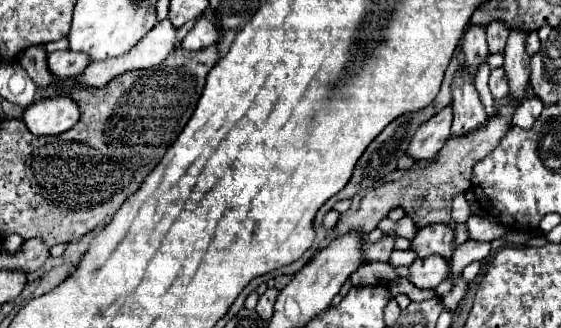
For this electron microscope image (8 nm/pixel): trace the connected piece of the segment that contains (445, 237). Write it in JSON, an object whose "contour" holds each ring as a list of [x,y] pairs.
{"contour":[[[432,223],[432,225],[420,229],[418,235],[414,237],[410,249],[420,259],[426,259],[430,255],[444,257],[450,265],[448,277],[452,277],[452,255],[454,255],[454,249],[456,249],[454,225],[452,223]]]}

